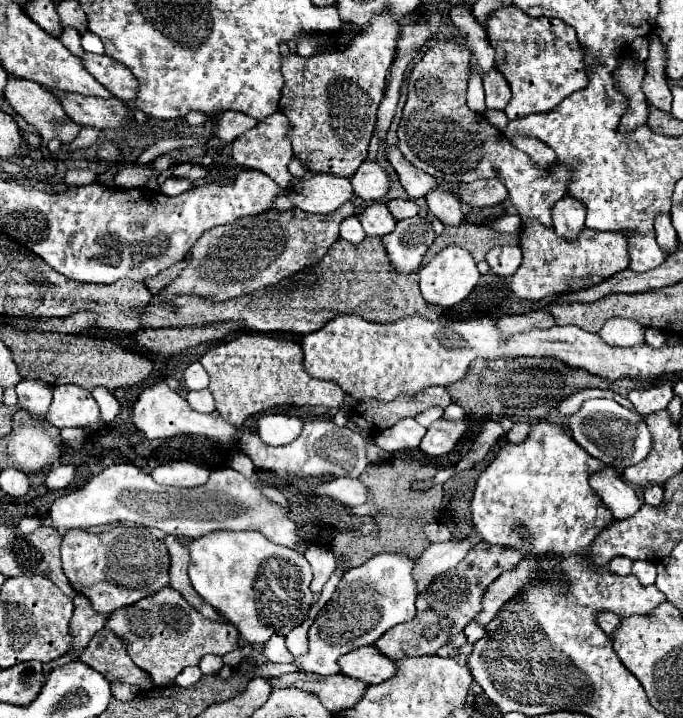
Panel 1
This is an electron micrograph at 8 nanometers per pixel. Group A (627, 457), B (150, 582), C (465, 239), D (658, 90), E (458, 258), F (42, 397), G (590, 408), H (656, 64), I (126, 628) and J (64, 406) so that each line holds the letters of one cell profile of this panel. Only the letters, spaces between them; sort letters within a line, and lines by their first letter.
A G
B
C
D H
E
F
I
J

